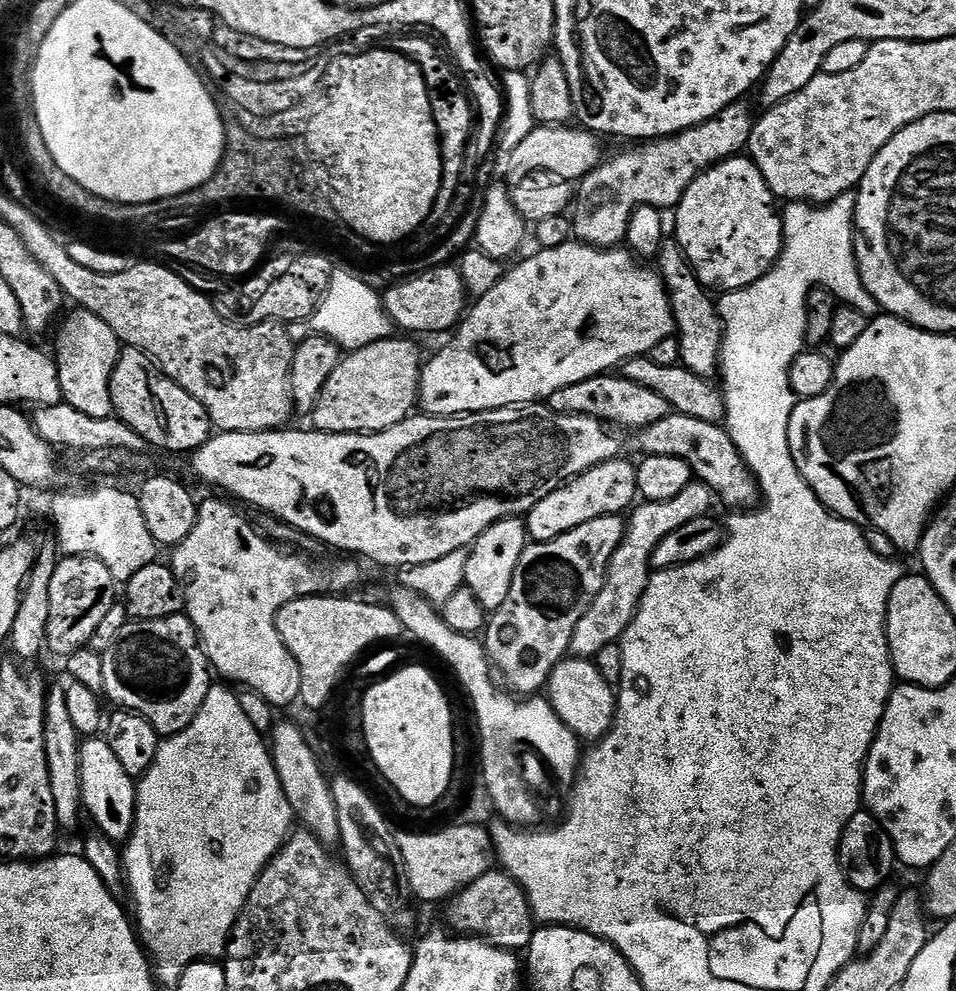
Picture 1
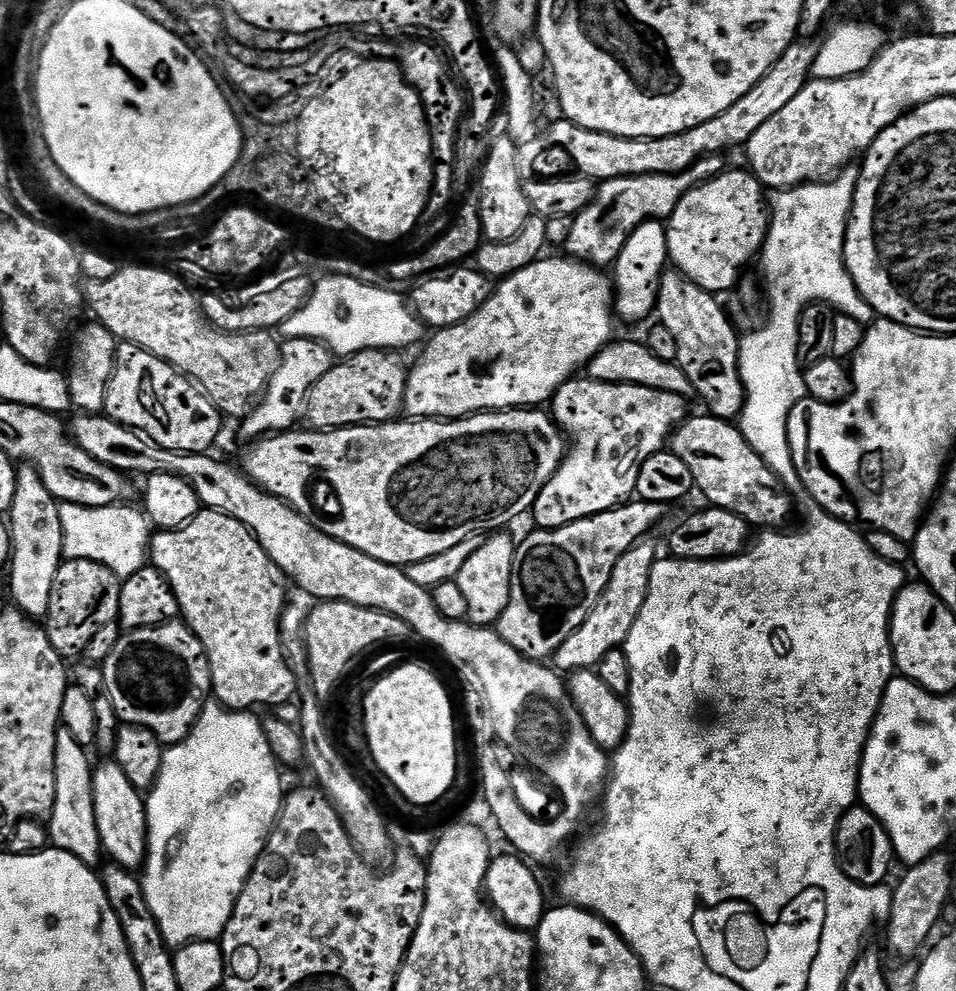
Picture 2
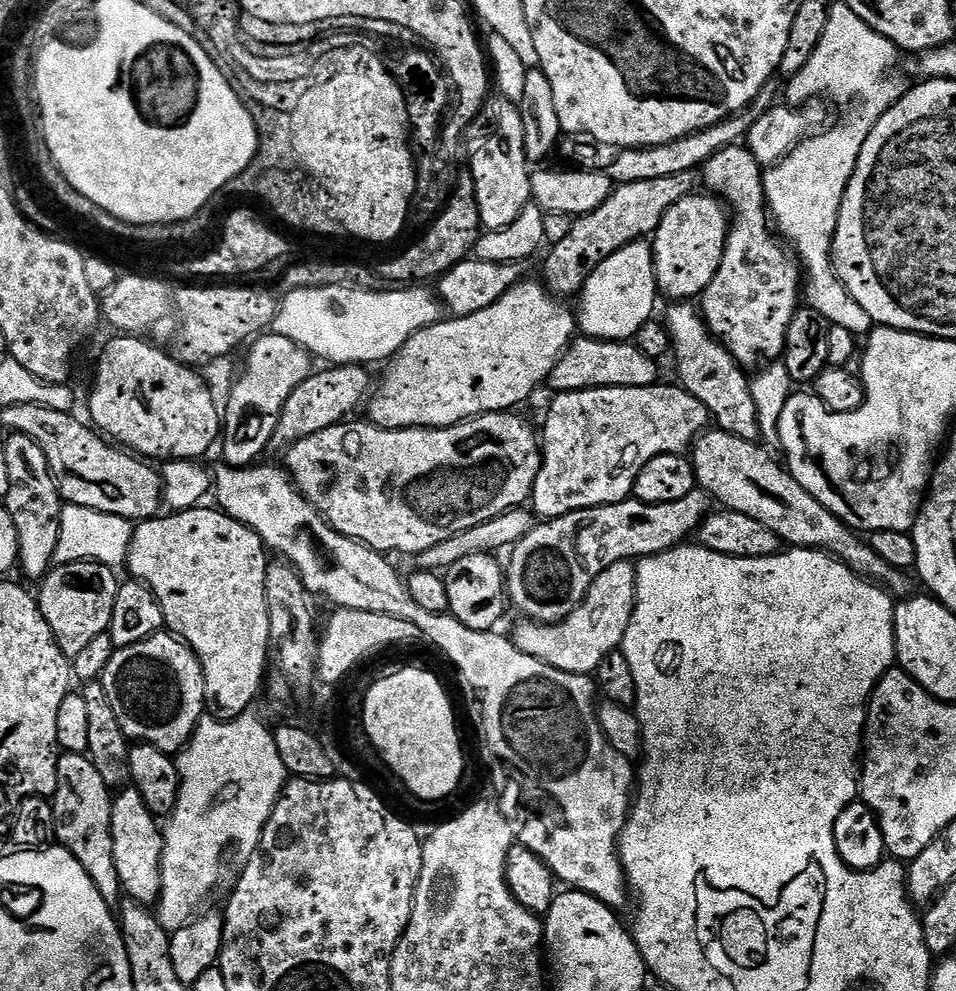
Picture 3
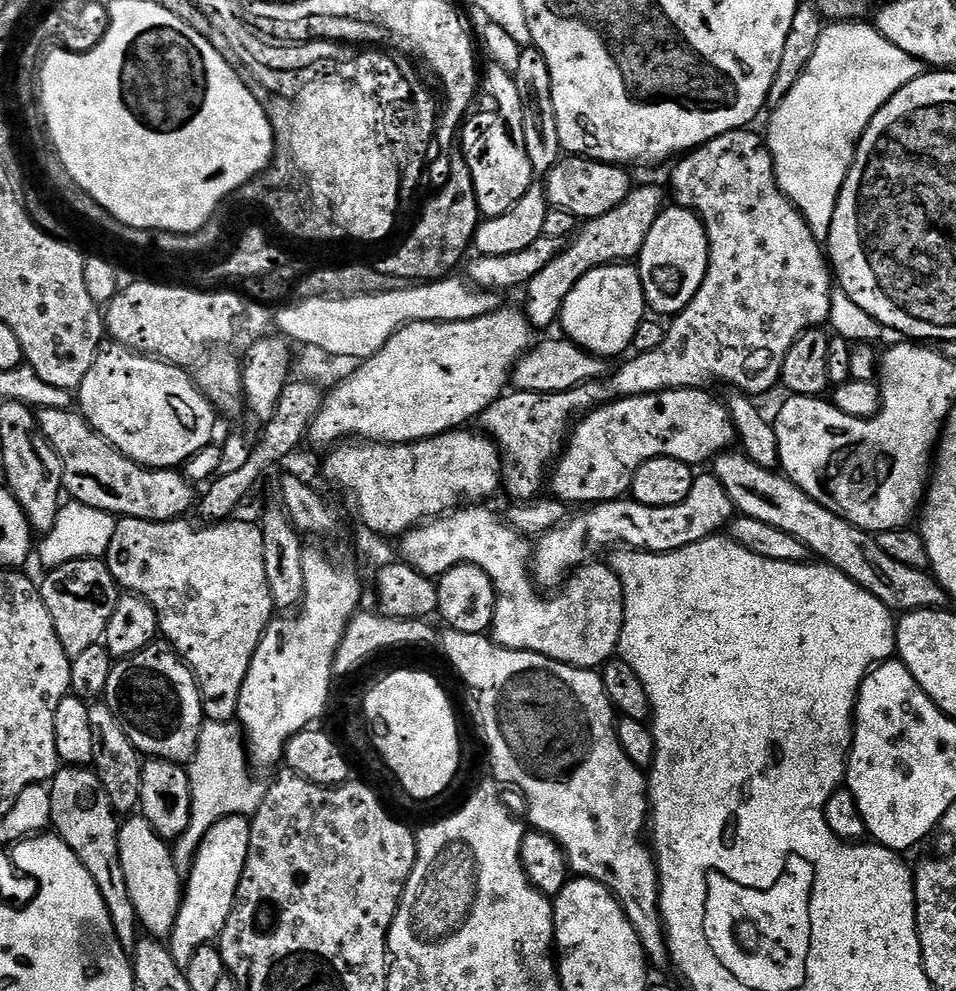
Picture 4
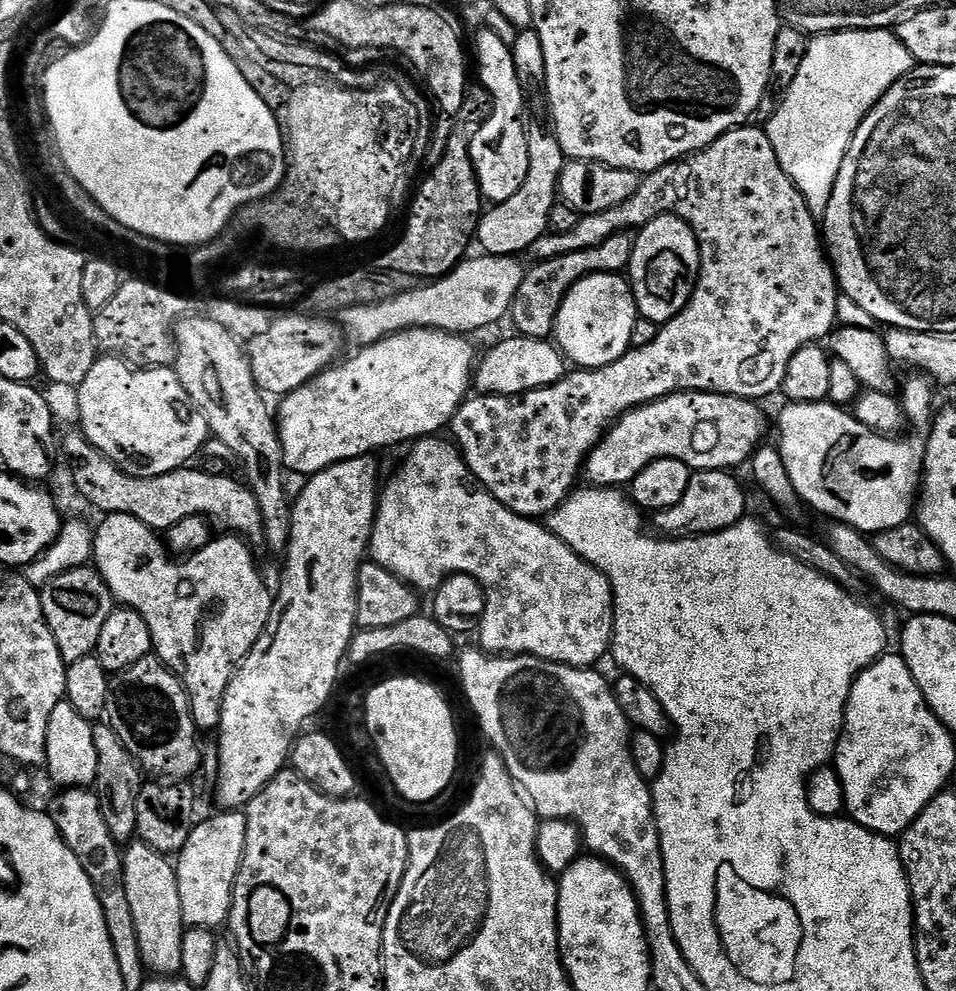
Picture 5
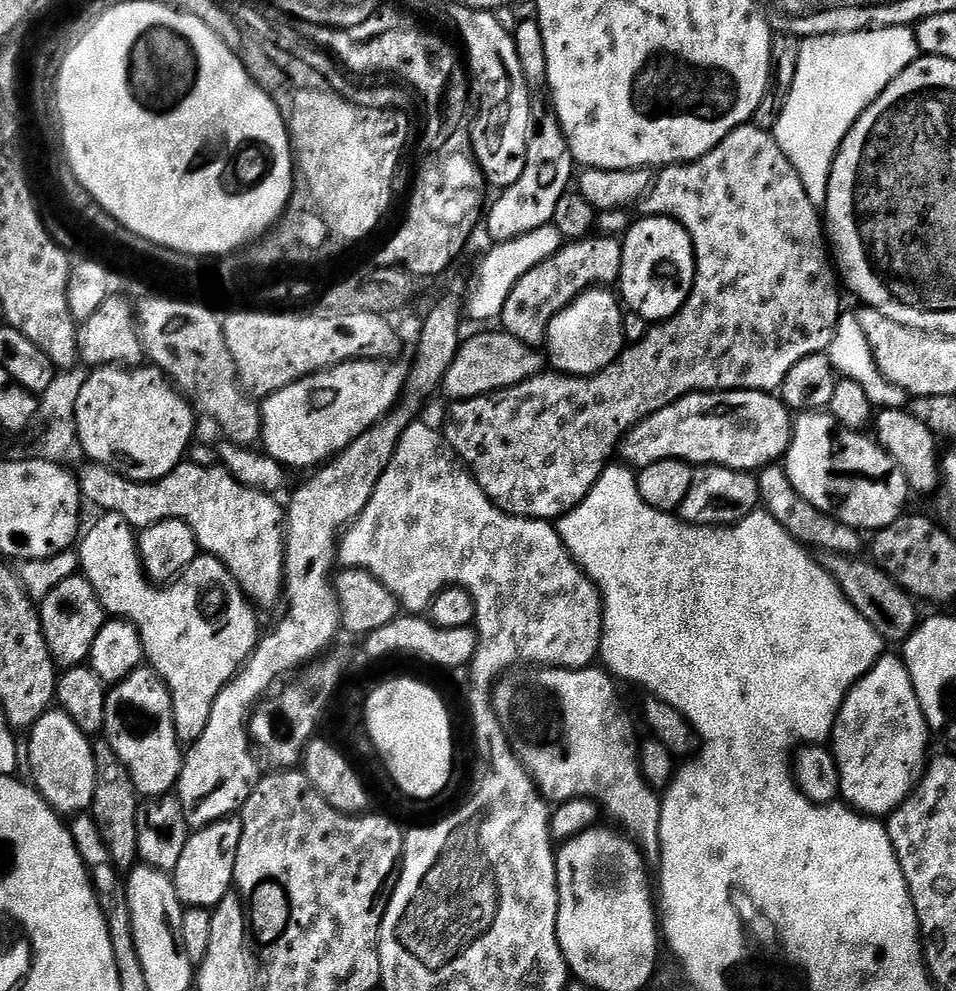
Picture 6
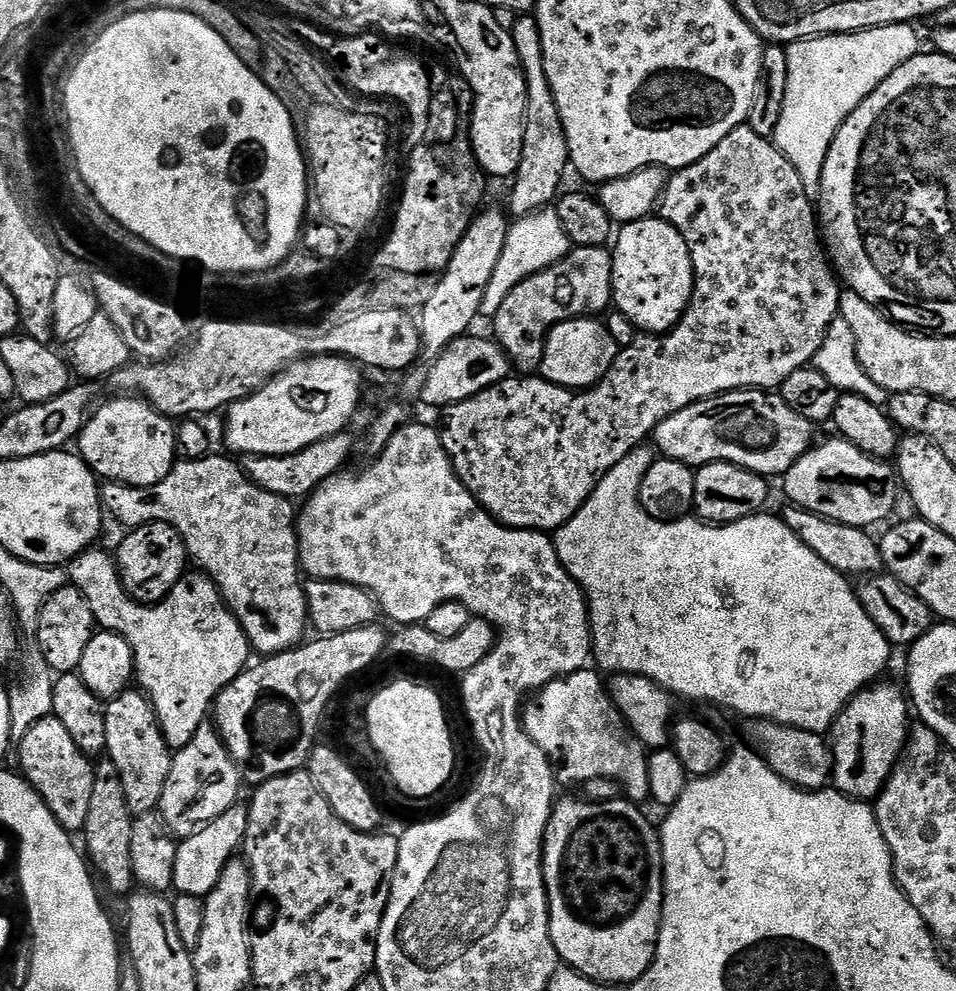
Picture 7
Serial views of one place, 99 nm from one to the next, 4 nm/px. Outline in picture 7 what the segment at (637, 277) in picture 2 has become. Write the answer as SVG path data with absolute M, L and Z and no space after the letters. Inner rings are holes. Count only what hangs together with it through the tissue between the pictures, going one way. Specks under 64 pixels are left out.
M581 318L563 320L554 326L544 344L539 375L552 384L573 390L583 390L598 383L610 370L618 351L618 343L602 321L600 318Z

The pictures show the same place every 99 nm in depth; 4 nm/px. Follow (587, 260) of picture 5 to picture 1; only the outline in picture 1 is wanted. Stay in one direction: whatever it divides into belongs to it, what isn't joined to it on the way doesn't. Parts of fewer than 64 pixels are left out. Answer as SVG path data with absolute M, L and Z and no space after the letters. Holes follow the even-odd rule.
M737 102L731 104L730 106L726 106L716 115L714 118L710 118L706 122L702 122L698 126L694 126L693 128L687 128L685 132L679 133L674 136L665 136L663 138L657 138L651 142L641 143L639 146L628 146L628 149L625 152L620 152L617 156L612 156L605 159L601 164L590 173L589 176L584 177L583 180L579 181L578 187L574 192L574 207L571 209L570 215L572 217L572 231L574 233L575 239L579 241L581 244L589 244L591 248L615 248L617 246L623 245L628 238L628 227L630 226L630 222L632 221L632 215L635 214L636 209L643 206L646 208L659 208L661 210L672 210L675 209L676 205L679 204L680 199L684 197L686 194L686 190L689 188L692 183L700 175L702 175L706 169L712 168L716 164L720 164L724 160L730 159L732 156L739 156L741 153L747 149L748 139L750 138L750 134L752 133L752 126L754 123L754 115L752 116L752 108L748 104L744 104L748 102Z

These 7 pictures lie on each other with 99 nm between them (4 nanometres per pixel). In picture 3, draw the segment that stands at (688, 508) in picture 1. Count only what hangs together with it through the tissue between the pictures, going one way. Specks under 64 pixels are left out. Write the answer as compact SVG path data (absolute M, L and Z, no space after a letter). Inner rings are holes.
M630 560L614 562L590 586L586 598L561 624L538 624L534 620L521 619L520 625L510 632L510 639L518 650L554 666L558 670L566 670L570 674L586 676L595 673L597 666L606 658L606 654L617 651L624 643L624 635L630 626L630 618L636 605L636 564Z

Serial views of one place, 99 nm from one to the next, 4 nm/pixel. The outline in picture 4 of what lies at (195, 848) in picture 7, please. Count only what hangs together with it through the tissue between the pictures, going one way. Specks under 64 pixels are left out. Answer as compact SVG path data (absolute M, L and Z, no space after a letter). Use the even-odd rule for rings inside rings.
M227 816L206 830L202 842L196 848L196 854L186 872L178 918L170 937L170 951L178 967L187 968L202 946L219 941L236 901L238 882L242 878L246 854L250 850L251 829L249 817Z

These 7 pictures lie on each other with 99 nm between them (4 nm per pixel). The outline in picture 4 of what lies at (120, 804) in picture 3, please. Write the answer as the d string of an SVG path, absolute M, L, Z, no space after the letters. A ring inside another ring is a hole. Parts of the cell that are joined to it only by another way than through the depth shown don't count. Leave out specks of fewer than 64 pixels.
M132 814L121 823L118 842L122 874L126 874L130 902L134 902L136 919L141 929L152 938L171 937L182 899L182 872L176 867L176 858L169 841L163 840L144 816Z

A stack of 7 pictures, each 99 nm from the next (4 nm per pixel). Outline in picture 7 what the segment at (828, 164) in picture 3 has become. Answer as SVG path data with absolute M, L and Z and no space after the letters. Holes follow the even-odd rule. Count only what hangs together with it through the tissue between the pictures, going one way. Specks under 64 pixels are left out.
M911 23L887 24L885 28L865 28L863 32L849 32L835 36L818 36L811 40L795 40L787 45L788 53L788 85L786 86L786 102L782 106L782 118L778 118L774 143L777 150L788 159L790 166L798 170L798 178L802 178L802 190L806 190L806 198L819 201L822 186L822 166L826 162L826 154L830 150L830 142L838 134L842 122L858 107L862 101L898 66L902 66L910 58L921 55L920 40Z

